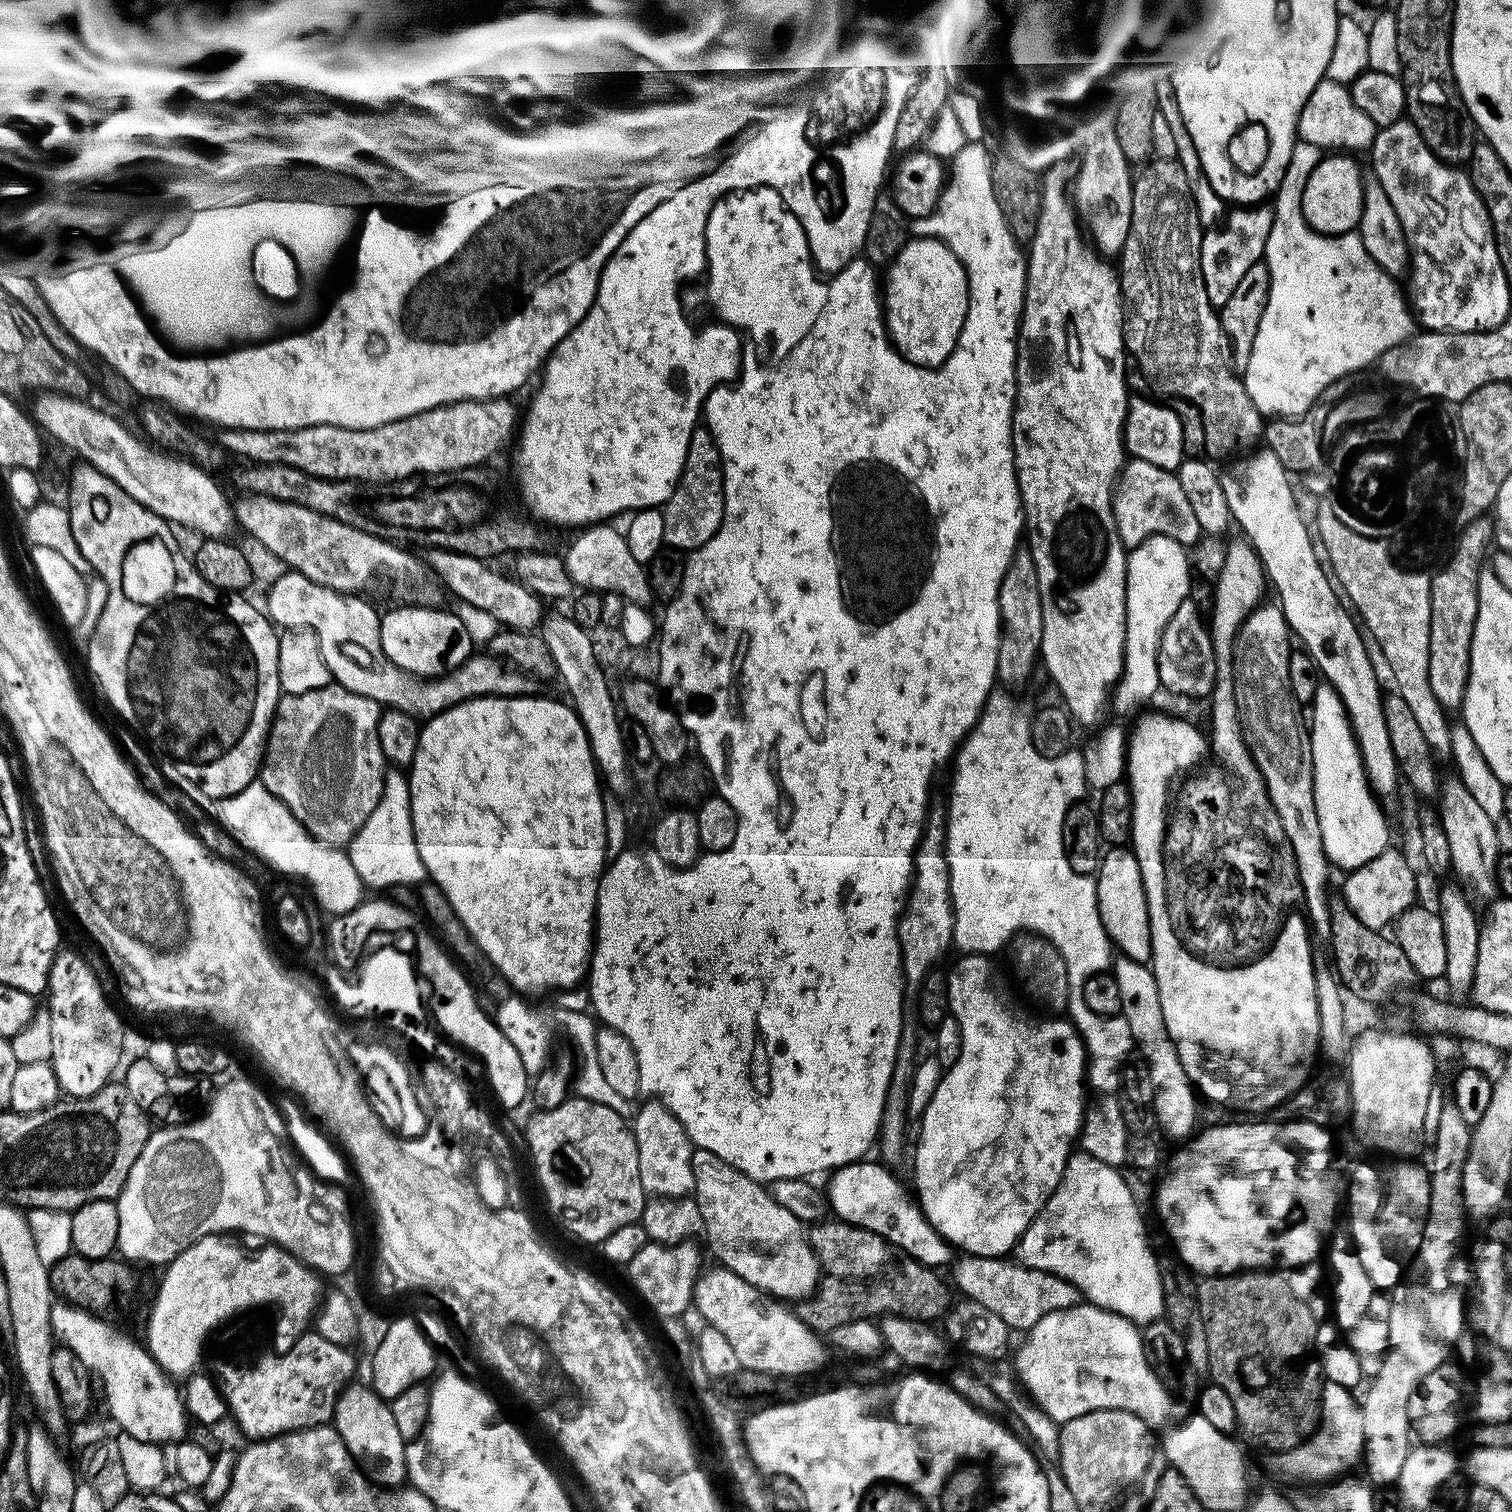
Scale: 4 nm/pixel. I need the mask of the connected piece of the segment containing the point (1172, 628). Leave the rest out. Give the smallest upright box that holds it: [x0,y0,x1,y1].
[1155,602,1214,697]

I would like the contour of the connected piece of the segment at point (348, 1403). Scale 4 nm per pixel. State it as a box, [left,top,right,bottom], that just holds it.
[334,1382,408,1489]

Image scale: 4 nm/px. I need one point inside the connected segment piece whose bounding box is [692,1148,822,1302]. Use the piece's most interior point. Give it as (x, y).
(763, 1244)

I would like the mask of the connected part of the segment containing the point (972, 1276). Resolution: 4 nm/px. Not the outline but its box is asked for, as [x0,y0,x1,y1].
[950,1254,1082,1334]

